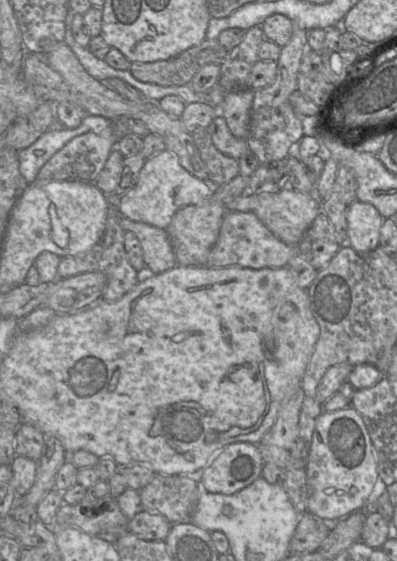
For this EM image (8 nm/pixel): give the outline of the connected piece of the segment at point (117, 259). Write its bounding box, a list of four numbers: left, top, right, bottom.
[58,205,143,302]

